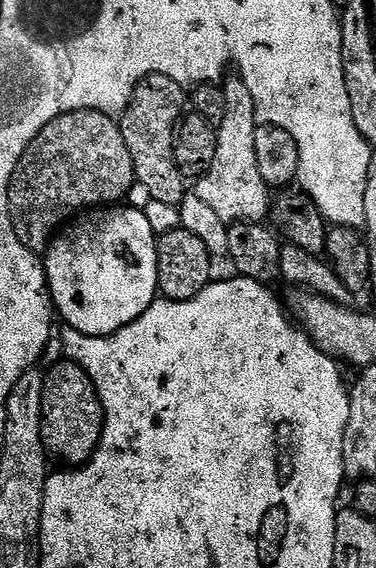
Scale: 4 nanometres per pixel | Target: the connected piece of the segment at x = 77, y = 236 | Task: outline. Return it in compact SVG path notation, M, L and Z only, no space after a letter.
M98 207L66 224L49 242L43 257L56 316L60 320L62 317L68 328L88 337L106 337L139 319L159 297L157 238L158 234L151 231L151 223L147 223L145 210L132 207Z

